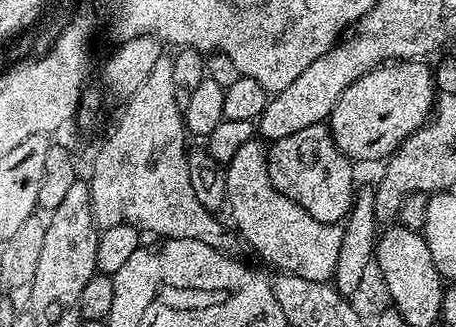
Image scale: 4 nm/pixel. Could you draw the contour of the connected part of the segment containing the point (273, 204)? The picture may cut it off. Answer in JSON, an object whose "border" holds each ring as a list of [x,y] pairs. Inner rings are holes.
{"border":[[[261,139],[244,142],[236,150],[236,158],[225,161],[226,190],[231,197],[242,196],[242,228],[240,235],[266,256],[270,264],[282,264],[282,272],[295,272],[300,278],[329,281],[334,275],[336,258],[340,254],[342,224],[325,224],[308,214],[292,198],[284,198],[268,178],[268,148]]]}

